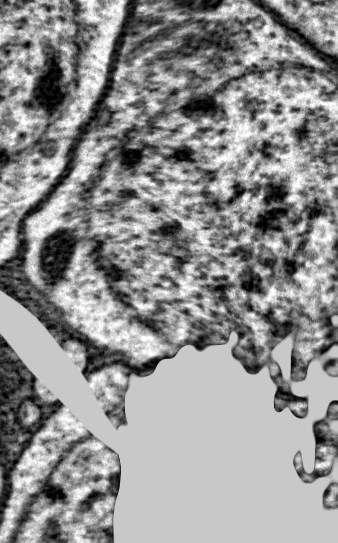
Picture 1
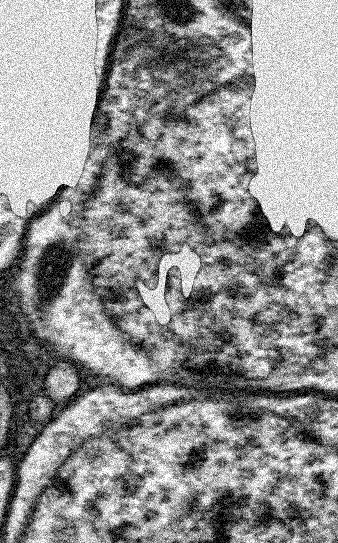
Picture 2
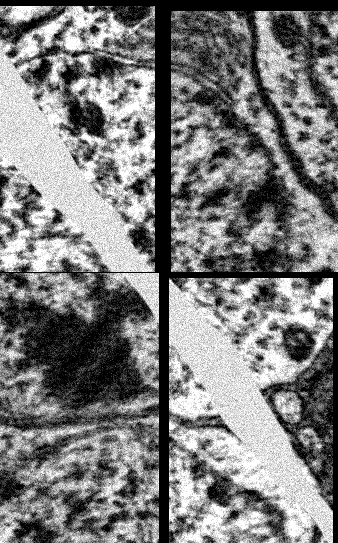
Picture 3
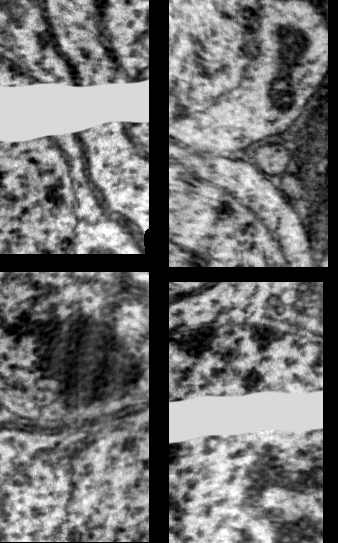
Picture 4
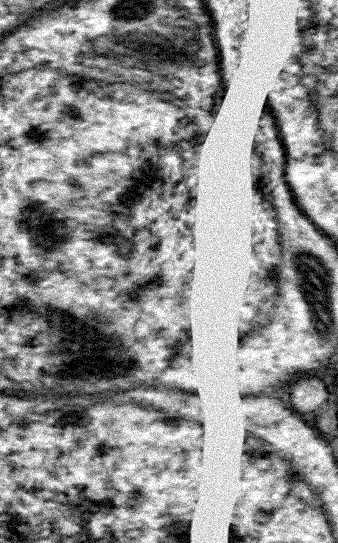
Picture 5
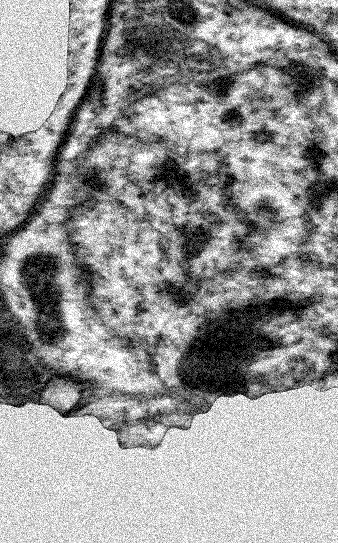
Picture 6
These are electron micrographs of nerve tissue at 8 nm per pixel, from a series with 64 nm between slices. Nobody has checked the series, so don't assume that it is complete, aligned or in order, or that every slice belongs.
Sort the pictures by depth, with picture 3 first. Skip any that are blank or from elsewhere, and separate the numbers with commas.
3, 4, 6, 5, 2, 1

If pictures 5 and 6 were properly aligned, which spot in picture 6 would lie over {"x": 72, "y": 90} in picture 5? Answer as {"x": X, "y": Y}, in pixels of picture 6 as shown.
{"x": 230, "y": 93}

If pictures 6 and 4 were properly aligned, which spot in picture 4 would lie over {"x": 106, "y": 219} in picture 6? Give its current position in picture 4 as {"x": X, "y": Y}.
{"x": 46, "y": 218}

